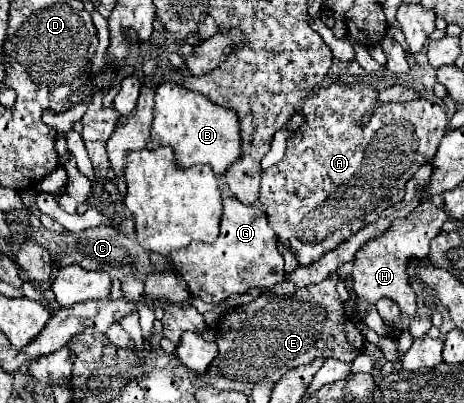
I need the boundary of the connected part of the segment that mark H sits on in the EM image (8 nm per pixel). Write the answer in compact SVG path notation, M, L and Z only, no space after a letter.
M424 201L408 217L394 219L388 227L392 231L368 241L364 247L358 249L352 277L354 277L354 289L358 293L358 309L362 315L380 297L390 297L392 301L396 301L402 313L406 313L408 317L416 315L416 293L410 287L410 277L406 273L406 267L408 261L426 257L424 253L430 251L430 241L442 231L442 225L446 221L448 221L446 209L436 207L432 201Z

